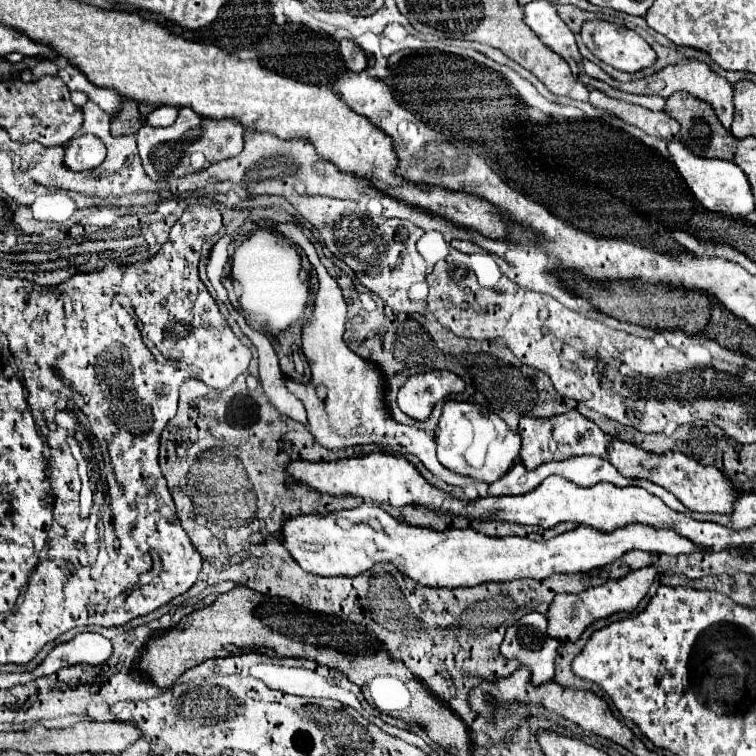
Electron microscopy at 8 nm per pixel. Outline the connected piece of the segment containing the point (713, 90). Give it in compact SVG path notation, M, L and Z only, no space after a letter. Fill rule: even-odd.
M583 58L583 68L585 72L591 76L591 78L597 78L597 80L603 80L607 82L611 88L617 88L617 90L623 90L623 92L629 92L629 94L645 94L645 96L663 96L663 98L669 98L673 92L679 92L679 90L685 90L689 92L691 96L707 102L713 112L717 114L717 118L721 120L723 128L727 132L731 132L731 122L733 122L733 86L717 76L715 72L711 72L711 68L703 62L697 62L697 60L685 60L683 64L677 64L677 66L667 66L663 68L661 72L653 74L653 76L647 76L643 80L635 80L635 82L617 82L617 80L611 80L611 76L607 76L597 64L589 62L587 58Z

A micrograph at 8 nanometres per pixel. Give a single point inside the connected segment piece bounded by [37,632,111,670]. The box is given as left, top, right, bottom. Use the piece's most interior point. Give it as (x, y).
(88, 648)

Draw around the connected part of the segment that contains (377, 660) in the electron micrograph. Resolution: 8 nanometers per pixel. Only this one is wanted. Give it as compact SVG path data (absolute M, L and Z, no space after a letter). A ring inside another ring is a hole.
M235 586L231 592L217 596L217 600L207 606L193 610L189 616L185 616L175 628L167 630L163 636L153 638L141 656L141 670L147 672L155 686L169 688L185 670L211 660L211 658L225 658L231 654L245 654L245 652L261 652L271 658L307 658L315 660L321 666L329 666L335 670L341 670L345 676L349 676L351 682L365 686L375 678L375 670L389 670L391 662L395 662L385 646L373 636L373 632L361 624L353 624L335 616L311 612L303 606L297 606L289 602L287 598L271 598L265 594L259 594L247 586Z

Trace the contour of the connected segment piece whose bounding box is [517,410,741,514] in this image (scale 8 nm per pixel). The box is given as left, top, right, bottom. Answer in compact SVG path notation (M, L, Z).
M569 410L565 414L551 416L551 418L523 416L519 420L517 432L523 438L521 460L523 460L525 468L529 468L529 470L537 468L543 462L551 462L551 460L567 460L573 456L593 454L593 456L609 460L627 478L647 478L647 480L663 486L693 512L729 514L729 512L733 512L735 502L741 494L741 490L735 486L735 482L729 480L715 466L703 466L703 464L695 462L693 458L687 458L683 452L665 452L665 454L645 452L643 448L639 448L635 444L627 444L609 434L603 434L595 422L587 420L577 410Z

